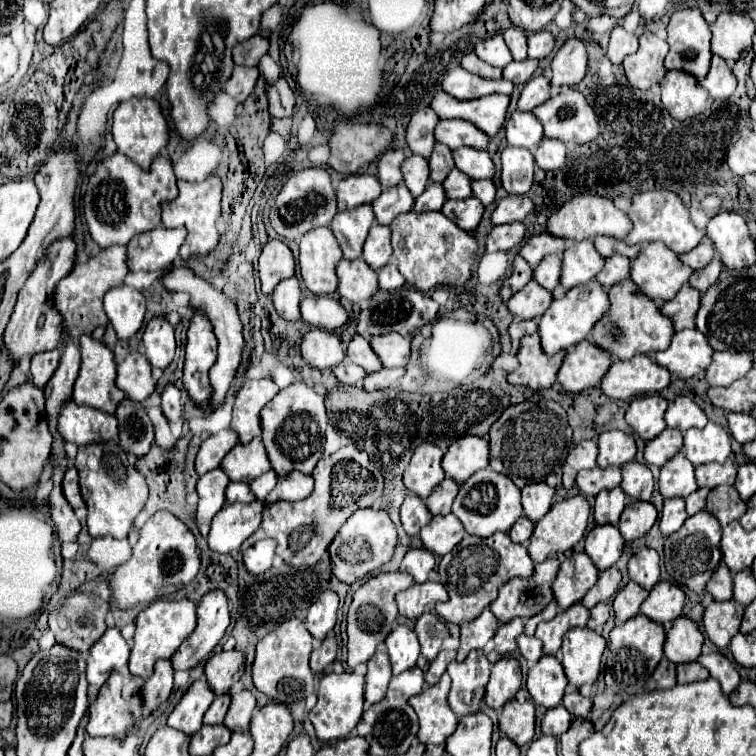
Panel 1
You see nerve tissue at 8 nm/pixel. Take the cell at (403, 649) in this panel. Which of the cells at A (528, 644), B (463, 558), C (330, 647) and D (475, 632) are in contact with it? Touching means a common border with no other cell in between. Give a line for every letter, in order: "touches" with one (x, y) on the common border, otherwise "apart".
A: apart
B: apart
C: apart
D: apart

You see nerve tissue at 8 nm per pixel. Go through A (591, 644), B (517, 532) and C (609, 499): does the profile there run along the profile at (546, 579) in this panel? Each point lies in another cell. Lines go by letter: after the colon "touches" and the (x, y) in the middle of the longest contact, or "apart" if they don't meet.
A: apart
B: apart
C: apart

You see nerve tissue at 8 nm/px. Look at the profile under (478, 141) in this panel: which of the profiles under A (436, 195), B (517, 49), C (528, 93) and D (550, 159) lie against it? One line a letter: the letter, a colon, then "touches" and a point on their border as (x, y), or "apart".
A: apart
B: apart
C: apart
D: apart

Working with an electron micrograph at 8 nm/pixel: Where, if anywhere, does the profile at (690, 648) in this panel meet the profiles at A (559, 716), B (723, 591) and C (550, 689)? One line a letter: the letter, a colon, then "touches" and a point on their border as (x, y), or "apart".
A: apart
B: apart
C: apart

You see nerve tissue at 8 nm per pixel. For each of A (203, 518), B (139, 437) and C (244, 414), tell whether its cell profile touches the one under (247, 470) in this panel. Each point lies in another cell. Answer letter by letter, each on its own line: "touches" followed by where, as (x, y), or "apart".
A: touches (224, 473)
B: apart
C: touches (250, 441)

